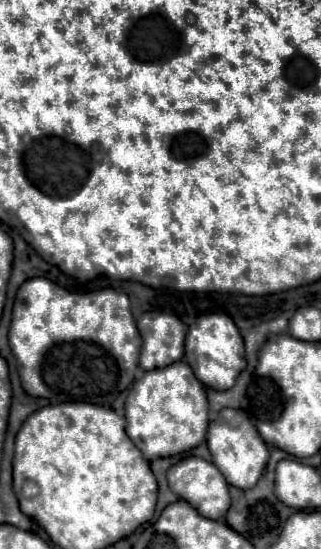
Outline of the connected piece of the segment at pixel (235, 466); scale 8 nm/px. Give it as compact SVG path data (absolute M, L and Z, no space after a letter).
M236 408L220 410L216 420L210 422L206 442L208 442L208 450L212 454L214 466L218 466L218 470L222 470L222 476L226 478L226 482L230 486L236 486L242 490L250 490L250 486L256 486L256 482L260 480L260 476L266 468L266 462L268 462L268 448L264 444L264 440L260 438L258 430L254 430L254 424L250 422L250 418L244 410L236 410Z

